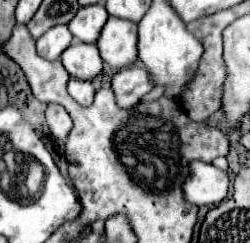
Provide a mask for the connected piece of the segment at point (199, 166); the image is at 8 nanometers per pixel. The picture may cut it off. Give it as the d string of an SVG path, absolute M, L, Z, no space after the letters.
M194 160L190 162L190 176L182 184L182 194L194 206L220 204L228 194L228 174L214 164Z

